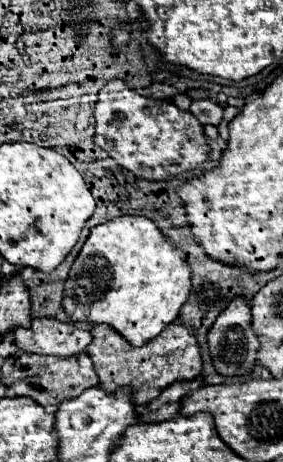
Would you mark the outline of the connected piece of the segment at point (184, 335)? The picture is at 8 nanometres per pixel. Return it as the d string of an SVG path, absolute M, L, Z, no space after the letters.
M180 321L170 323L158 337L150 339L142 347L134 347L128 343L116 329L100 323L92 327L92 343L88 345L88 355L94 361L94 369L100 377L102 389L114 393L118 387L128 385L134 391L136 405L146 405L148 401L156 399L166 385L178 379L194 379L202 371L202 357L198 337L192 325L184 325Z

